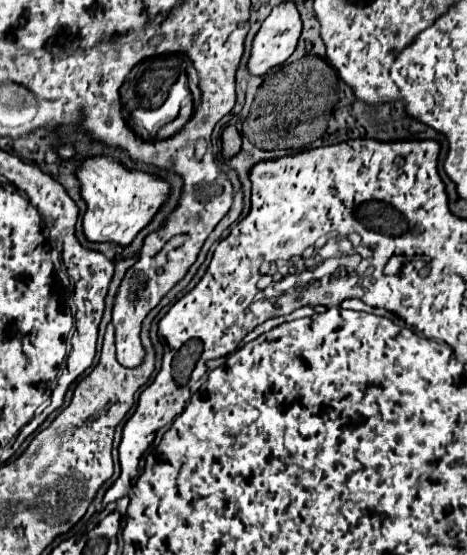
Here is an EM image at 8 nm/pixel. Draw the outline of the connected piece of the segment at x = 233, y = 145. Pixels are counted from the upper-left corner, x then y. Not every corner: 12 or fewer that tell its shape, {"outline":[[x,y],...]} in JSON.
{"outline":[[234,126],[222,134],[222,154],[232,160],[242,150],[242,134]]}

